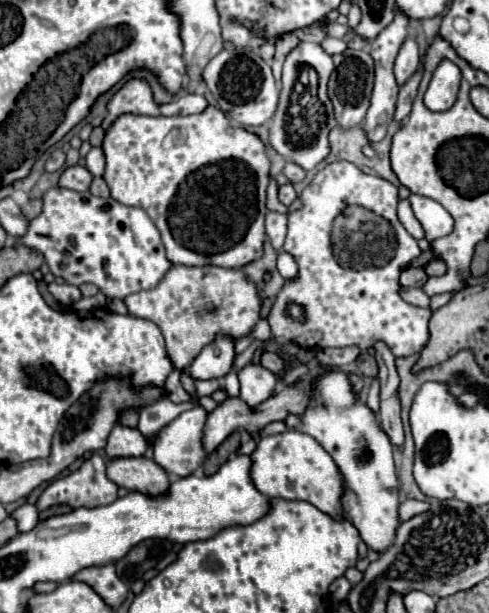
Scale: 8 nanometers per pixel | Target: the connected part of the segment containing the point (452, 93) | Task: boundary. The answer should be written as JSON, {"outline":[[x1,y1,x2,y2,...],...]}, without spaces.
{"outline":[[442,61,436,67,430,85,424,93,424,105,430,111,448,111,458,97,460,79,460,69,450,61]]}

